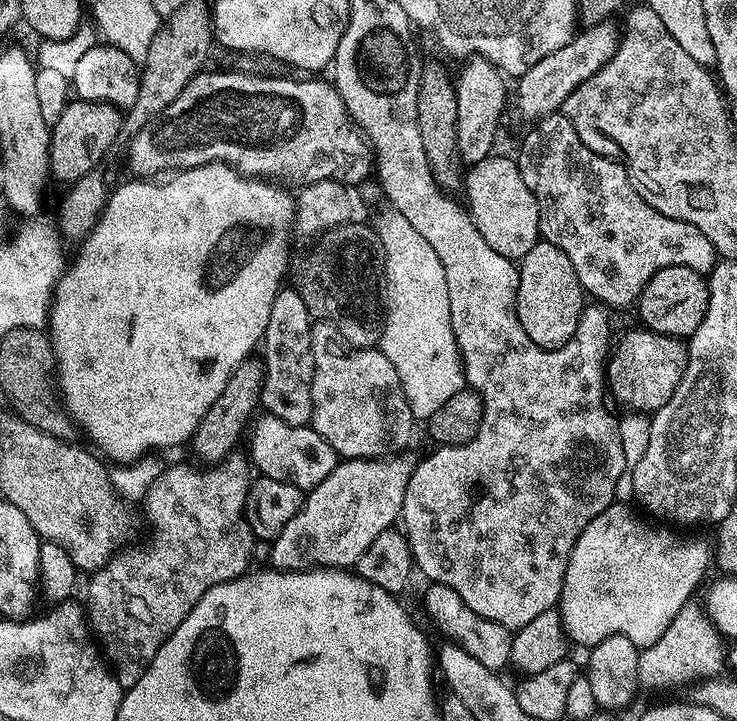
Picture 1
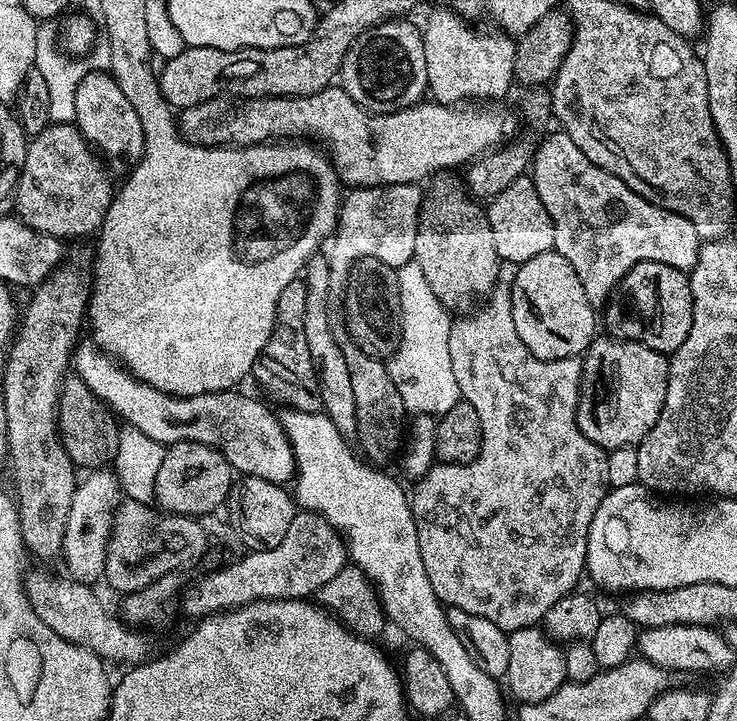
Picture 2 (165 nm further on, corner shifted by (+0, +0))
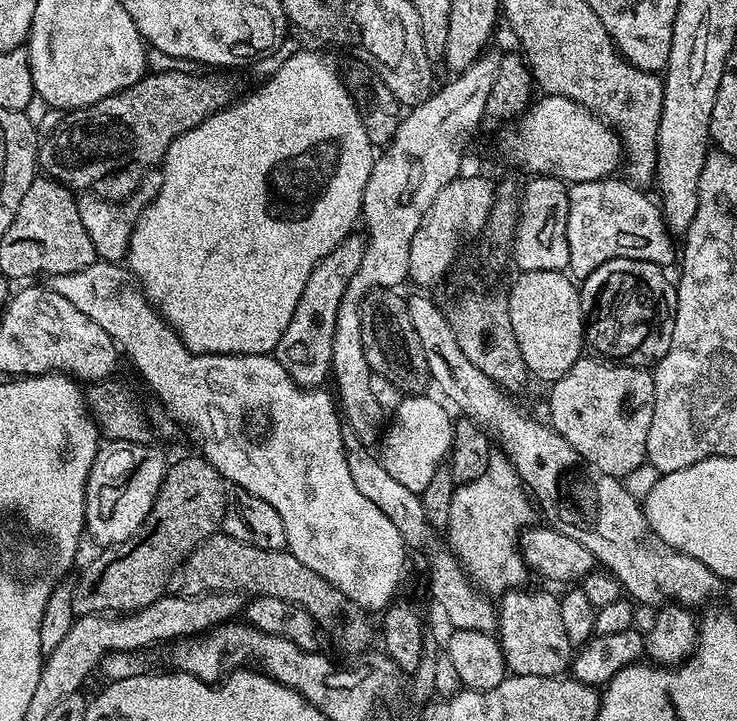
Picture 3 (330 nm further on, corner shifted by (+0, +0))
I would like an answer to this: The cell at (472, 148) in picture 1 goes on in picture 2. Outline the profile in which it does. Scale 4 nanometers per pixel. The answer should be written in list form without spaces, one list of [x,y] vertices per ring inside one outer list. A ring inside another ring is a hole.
[[[437,8],[437,12],[430,13],[428,21],[422,24],[426,78],[431,99],[437,104],[499,101],[499,96],[506,95],[508,87],[514,84],[516,46],[513,37],[499,30],[479,32],[452,9]]]

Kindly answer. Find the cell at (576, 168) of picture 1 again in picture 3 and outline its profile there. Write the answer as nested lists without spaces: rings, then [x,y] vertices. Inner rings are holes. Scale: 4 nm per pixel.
[[[605,178],[578,182],[568,185],[568,213],[566,214],[566,242],[570,250],[567,271],[573,277],[583,278],[590,275],[602,262],[610,262],[614,258],[634,258],[642,262],[654,262],[661,266],[668,266],[672,260],[672,240],[667,226],[664,224],[664,215],[659,203],[647,196],[647,191],[627,179]]]

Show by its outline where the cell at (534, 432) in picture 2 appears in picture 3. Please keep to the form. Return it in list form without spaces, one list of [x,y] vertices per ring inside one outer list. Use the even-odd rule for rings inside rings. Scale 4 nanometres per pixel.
[[[493,451],[490,462],[486,466],[486,474],[482,478],[474,478],[474,482],[456,485],[454,498],[450,498],[450,518],[446,525],[446,543],[458,558],[460,567],[467,572],[473,584],[481,592],[492,598],[499,598],[509,590],[520,590],[530,577],[530,569],[520,557],[520,533],[537,519],[538,512],[528,489],[518,478],[514,466],[503,452]]]

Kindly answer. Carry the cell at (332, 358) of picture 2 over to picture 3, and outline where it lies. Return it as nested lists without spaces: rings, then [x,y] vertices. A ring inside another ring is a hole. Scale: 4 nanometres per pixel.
[[[345,431],[346,466],[350,466],[350,478],[354,478],[354,486],[358,486],[358,491],[365,498],[370,498],[370,502],[374,502],[374,506],[378,506],[378,510],[382,510],[382,514],[390,518],[390,522],[394,522],[394,527],[398,529],[398,534],[402,534],[409,549],[424,548],[430,572],[428,588],[432,591],[437,606],[444,611],[445,618],[452,623],[451,627],[491,633],[498,624],[498,612],[493,601],[473,584],[447,543],[441,537],[440,540],[436,537],[437,529],[430,522],[426,522],[426,510],[422,510],[419,495],[414,490],[406,490],[402,482],[395,480],[386,471],[386,466],[382,466],[379,455],[373,449],[371,452],[359,439],[363,440],[355,431]]]

